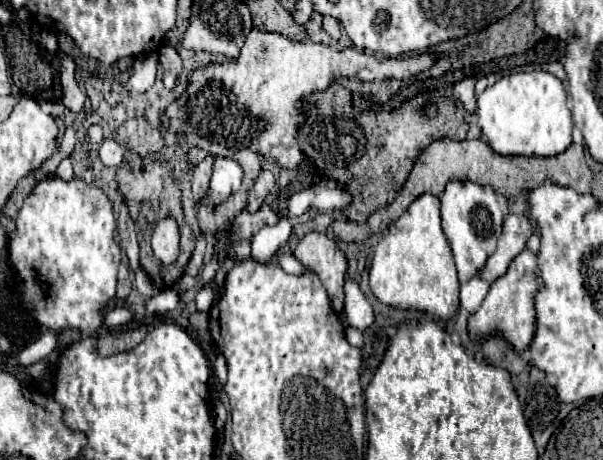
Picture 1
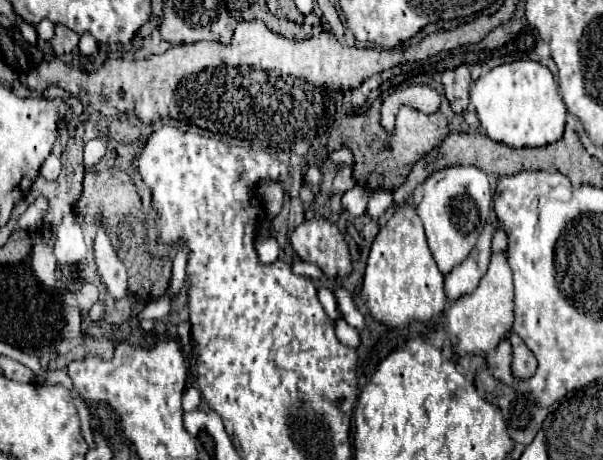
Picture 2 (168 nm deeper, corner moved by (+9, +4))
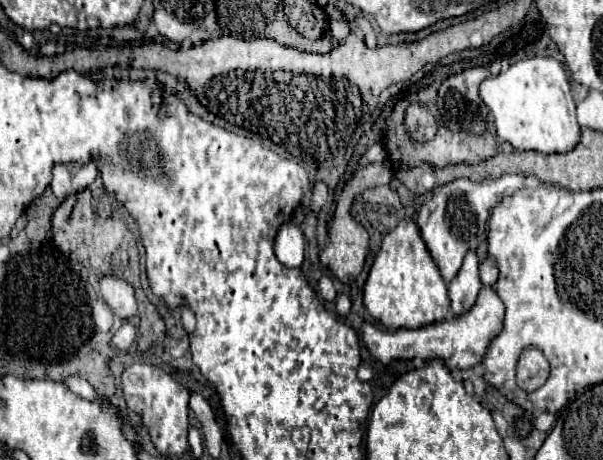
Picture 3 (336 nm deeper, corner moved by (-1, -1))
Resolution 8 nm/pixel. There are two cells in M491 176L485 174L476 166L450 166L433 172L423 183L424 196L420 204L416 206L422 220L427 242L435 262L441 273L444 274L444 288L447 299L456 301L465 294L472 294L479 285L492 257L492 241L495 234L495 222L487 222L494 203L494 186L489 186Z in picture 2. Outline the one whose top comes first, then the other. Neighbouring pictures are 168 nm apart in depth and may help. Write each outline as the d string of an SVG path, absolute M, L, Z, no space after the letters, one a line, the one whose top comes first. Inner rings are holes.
M450 166L433 172L423 183L424 196L416 206L422 220L427 242L439 270L444 275L460 266L475 246L479 233L486 226L494 203L491 176L476 166Z
M488 221L465 261L461 262L460 266L456 266L456 269L451 270L449 274L444 275L445 293L451 302L465 294L472 294L481 278L485 276L492 257L492 241L495 231L495 222Z

